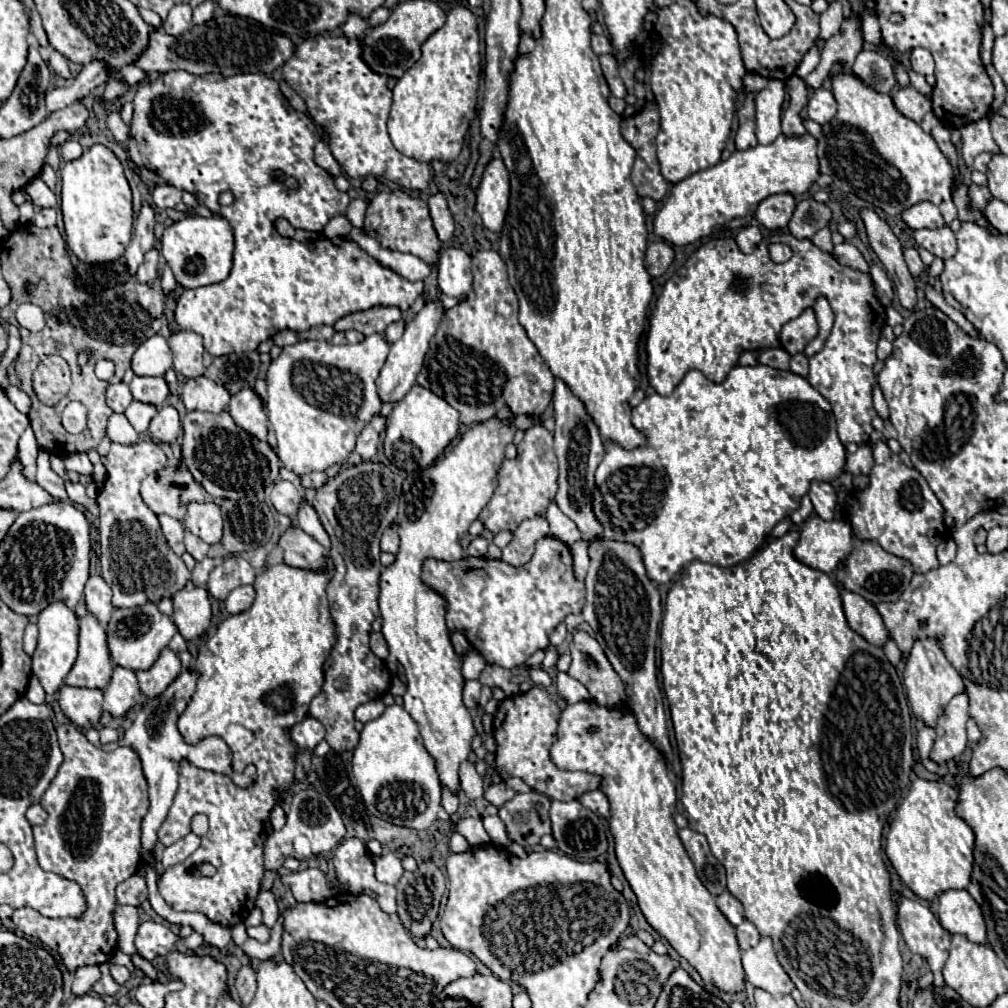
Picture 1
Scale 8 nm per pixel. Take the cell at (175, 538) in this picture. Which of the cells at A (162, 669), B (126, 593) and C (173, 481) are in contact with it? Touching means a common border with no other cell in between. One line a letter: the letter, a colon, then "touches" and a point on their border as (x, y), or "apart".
A: apart
B: touches (165, 538)
C: touches (171, 516)

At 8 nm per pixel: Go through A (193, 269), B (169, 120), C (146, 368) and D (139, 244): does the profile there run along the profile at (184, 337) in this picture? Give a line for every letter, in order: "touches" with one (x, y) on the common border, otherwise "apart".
A: apart
B: touches (198, 334)
C: touches (171, 352)
D: apart

